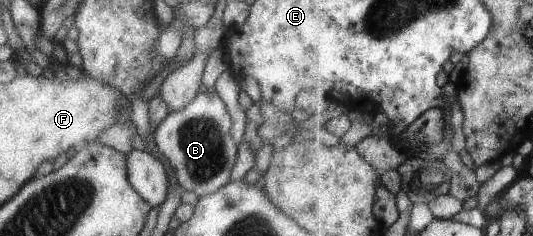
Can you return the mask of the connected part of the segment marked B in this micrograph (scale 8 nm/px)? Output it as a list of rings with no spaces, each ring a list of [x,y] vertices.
[[[219,47],[206,57],[201,76],[206,93],[198,93],[186,107],[178,111],[169,111],[153,133],[154,145],[174,170],[178,186],[183,191],[192,191],[197,198],[215,193],[224,186],[237,159],[238,148],[230,137],[232,121],[222,99],[214,91],[214,81],[218,75],[230,69],[222,53],[223,49]]]

